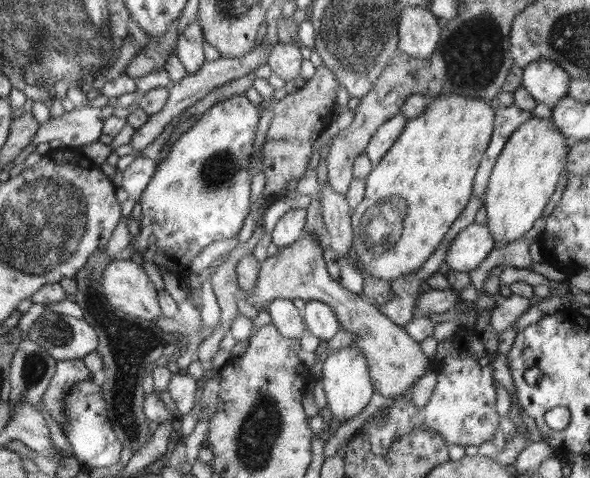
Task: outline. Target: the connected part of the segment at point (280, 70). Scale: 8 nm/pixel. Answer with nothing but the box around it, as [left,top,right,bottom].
[266,43,301,81]

